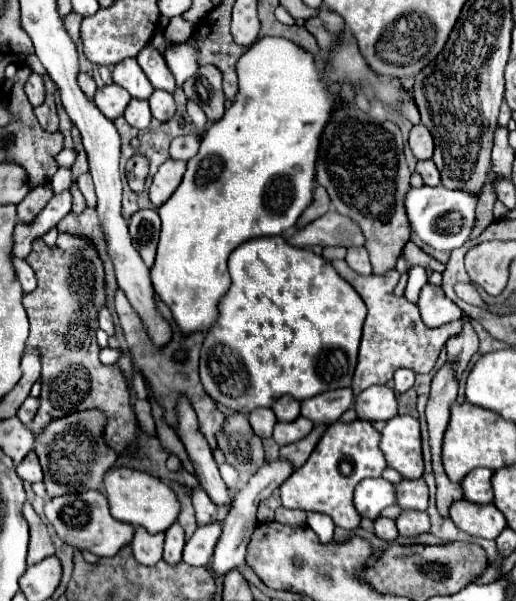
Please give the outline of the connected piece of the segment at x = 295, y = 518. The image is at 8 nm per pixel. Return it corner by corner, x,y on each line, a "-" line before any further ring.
278,507
276,509
276,517
274,521
284,523
284,525
306,525
306,513
298,511
298,509
286,509
286,507

